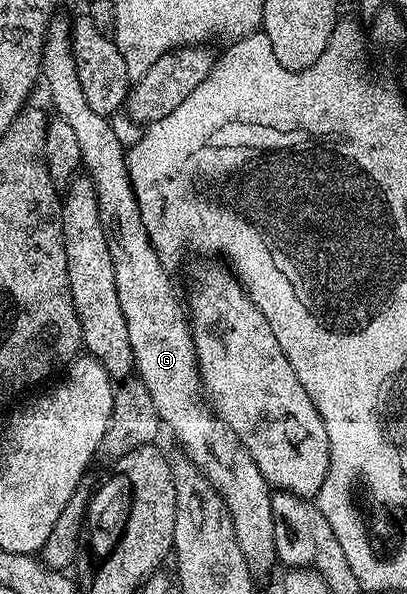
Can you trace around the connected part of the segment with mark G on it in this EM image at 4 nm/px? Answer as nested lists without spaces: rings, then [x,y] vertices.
[[[70,18],[52,19],[43,46],[41,79],[44,84],[47,82],[47,91],[55,106],[54,114],[65,117],[65,122],[73,128],[85,174],[95,186],[101,225],[107,229],[107,244],[113,257],[117,301],[121,301],[121,313],[125,313],[125,321],[129,325],[129,345],[133,345],[137,378],[143,382],[145,389],[149,389],[153,409],[157,409],[166,430],[168,427],[175,434],[176,441],[183,443],[182,454],[197,465],[200,473],[225,501],[231,514],[235,540],[252,576],[267,575],[277,567],[271,512],[273,488],[257,469],[253,457],[249,457],[243,442],[211,410],[204,396],[189,315],[184,304],[183,307],[179,304],[167,277],[168,270],[157,257],[141,221],[141,209],[127,172],[125,144],[117,137],[116,124],[108,116],[93,113],[89,101],[85,101],[81,81],[77,81],[77,67],[71,48],[71,24]]]

